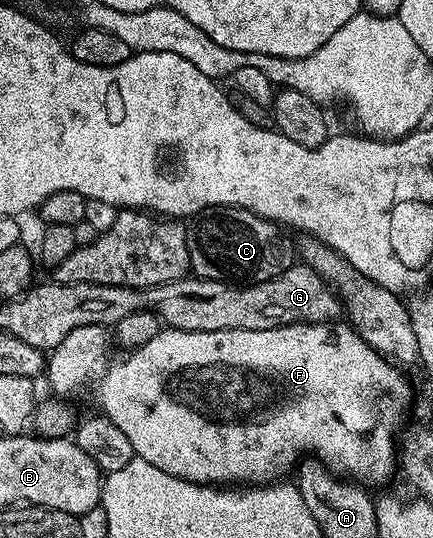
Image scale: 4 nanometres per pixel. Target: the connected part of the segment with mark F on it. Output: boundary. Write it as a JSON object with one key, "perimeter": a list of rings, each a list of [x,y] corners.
{"perimeter":[[[341,322],[323,324],[287,324],[281,328],[271,328],[270,330],[234,330],[227,328],[226,330],[214,330],[213,332],[183,332],[177,328],[165,331],[162,340],[165,340],[164,348],[168,351],[168,364],[116,364],[109,372],[104,372],[104,343],[109,338],[108,328],[79,328],[78,330],[70,330],[70,334],[66,334],[66,338],[62,338],[62,342],[58,342],[56,348],[51,349],[50,355],[46,360],[46,377],[48,376],[48,384],[53,388],[55,395],[60,398],[72,398],[75,392],[80,392],[88,383],[91,382],[95,376],[100,376],[100,381],[96,384],[96,404],[101,413],[107,416],[108,419],[114,422],[114,426],[118,426],[118,430],[122,430],[122,434],[126,434],[126,438],[130,438],[130,446],[133,453],[139,459],[145,460],[150,466],[158,466],[158,470],[166,470],[166,474],[174,474],[183,480],[189,480],[195,484],[211,484],[213,486],[255,486],[257,484],[270,484],[279,481],[281,478],[293,471],[297,467],[298,461],[305,454],[311,454],[315,459],[321,460],[329,470],[339,474],[344,478],[351,478],[356,482],[368,482],[364,480],[384,480],[392,472],[392,467],[396,468],[398,464],[398,436],[396,440],[396,427],[400,424],[400,415],[408,408],[408,403],[412,400],[412,388],[408,385],[408,380],[403,376],[401,369],[397,367],[393,361],[389,360],[387,356],[381,356],[380,353],[375,352],[373,348],[368,345],[366,341],[360,336],[359,332],[353,330],[347,323],[340,324]]]}

